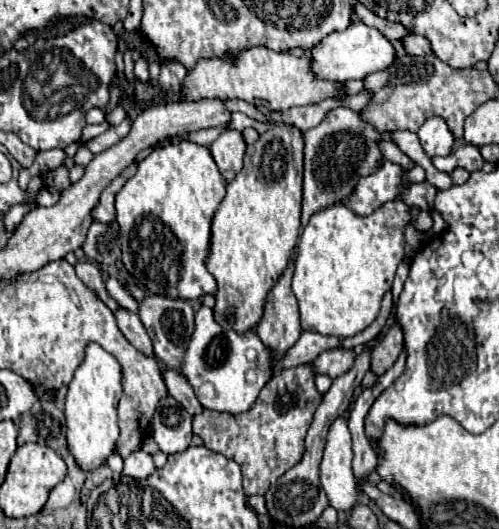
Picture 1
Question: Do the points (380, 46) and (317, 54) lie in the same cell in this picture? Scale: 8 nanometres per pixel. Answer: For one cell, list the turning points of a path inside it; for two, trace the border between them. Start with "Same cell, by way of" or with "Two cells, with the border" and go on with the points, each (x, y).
Same cell, by way of (348, 59)

